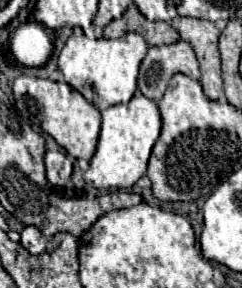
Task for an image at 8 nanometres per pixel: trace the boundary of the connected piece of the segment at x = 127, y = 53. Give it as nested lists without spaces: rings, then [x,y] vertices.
[[[134,32],[116,40],[90,40],[84,34],[72,34],[60,52],[58,68],[72,88],[76,88],[98,110],[104,110],[114,104],[128,102],[134,96],[138,66],[146,56],[146,50],[146,40]]]

